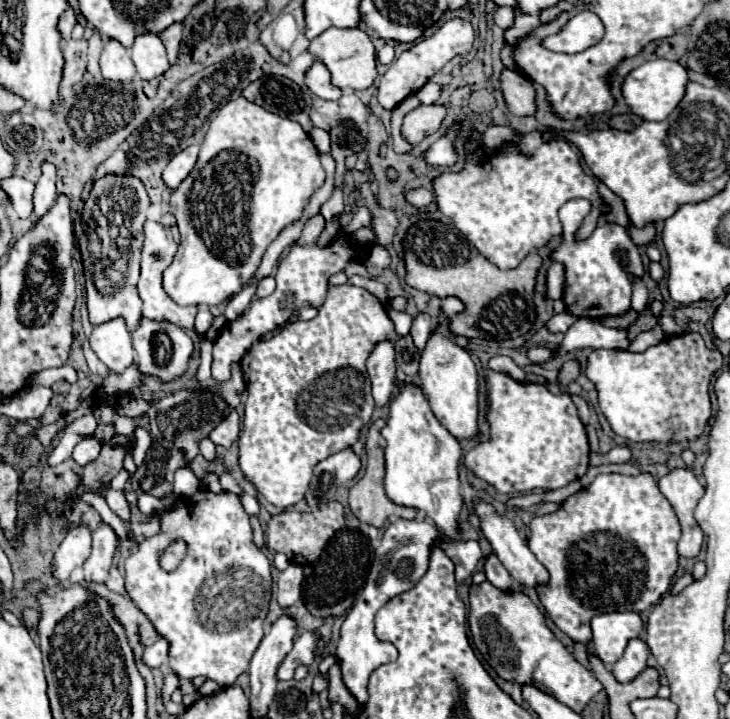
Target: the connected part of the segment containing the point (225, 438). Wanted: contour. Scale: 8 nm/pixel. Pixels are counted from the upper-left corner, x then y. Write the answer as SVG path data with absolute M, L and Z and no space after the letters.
M235 410L209 434L209 438L215 444L221 444L225 448L229 448L237 440L237 436L239 436L239 416Z

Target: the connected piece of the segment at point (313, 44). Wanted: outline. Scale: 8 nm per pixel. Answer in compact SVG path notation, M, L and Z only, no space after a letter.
M329 28L329 30L325 30L323 34L319 34L317 38L311 40L307 50L329 68L333 84L339 86L341 90L369 88L373 84L375 76L377 76L375 48L371 44L371 38L361 28L345 28L345 30Z

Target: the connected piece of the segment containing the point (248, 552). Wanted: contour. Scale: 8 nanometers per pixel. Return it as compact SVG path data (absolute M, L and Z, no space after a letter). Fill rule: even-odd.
M199 488L193 496L181 498L173 510L163 510L161 532L145 538L137 552L125 560L125 588L127 596L151 620L157 634L169 642L169 668L179 678L205 676L229 688L249 670L249 660L263 638L263 620L271 602L271 564L253 544L249 516L237 494L215 494L207 488ZM175 540L187 544L187 554L173 572L165 572L159 560Z

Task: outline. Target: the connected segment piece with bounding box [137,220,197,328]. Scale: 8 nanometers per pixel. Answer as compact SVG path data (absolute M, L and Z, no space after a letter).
M147 220L145 222L145 242L143 242L143 248L141 248L141 278L139 278L139 284L137 284L139 296L143 300L143 316L149 318L149 320L155 320L155 322L171 322L179 328L193 328L197 306L181 308L163 290L163 270L173 262L175 252L177 252L177 244L173 240L171 228L161 226L159 222Z

